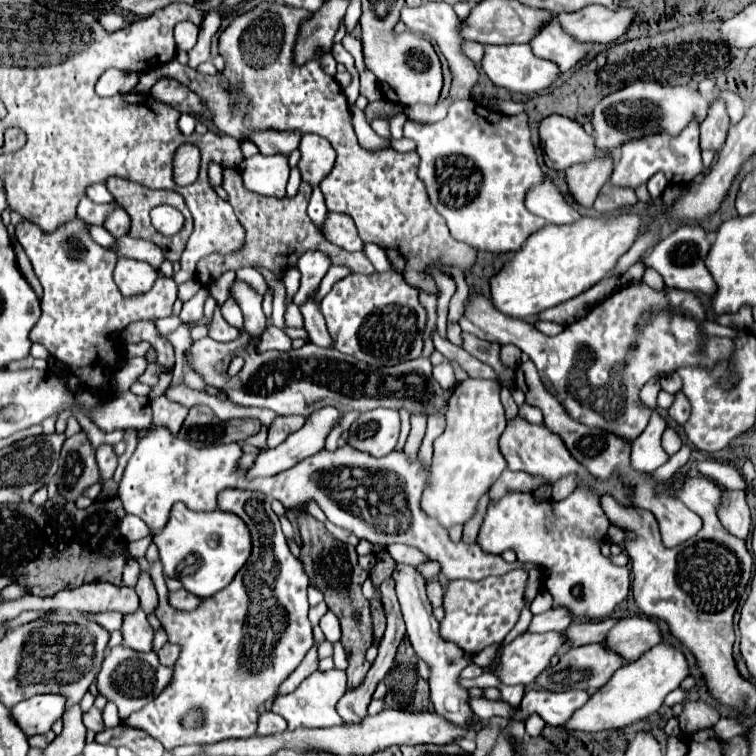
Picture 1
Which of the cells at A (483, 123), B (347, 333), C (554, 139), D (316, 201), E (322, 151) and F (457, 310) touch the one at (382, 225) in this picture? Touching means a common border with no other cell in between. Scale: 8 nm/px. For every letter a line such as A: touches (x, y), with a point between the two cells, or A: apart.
A: touches (435, 206)
B: touches (405, 279)
C: apart
D: touches (324, 197)
E: touches (334, 152)
F: touches (453, 265)

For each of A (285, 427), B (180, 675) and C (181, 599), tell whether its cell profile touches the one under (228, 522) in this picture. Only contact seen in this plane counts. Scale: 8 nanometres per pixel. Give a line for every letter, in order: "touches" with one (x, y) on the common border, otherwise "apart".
A: apart
B: touches (249, 554)
C: touches (191, 593)

